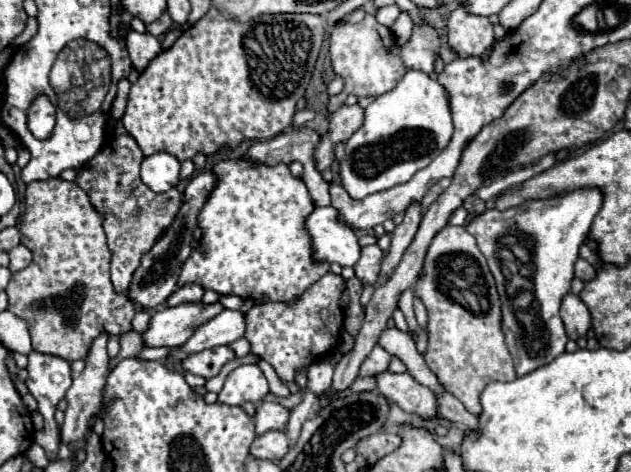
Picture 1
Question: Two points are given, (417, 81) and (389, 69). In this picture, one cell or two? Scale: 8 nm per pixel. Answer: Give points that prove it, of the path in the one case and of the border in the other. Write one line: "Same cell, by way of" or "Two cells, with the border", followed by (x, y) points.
Two cells, with the border (376, 98), (396, 87), (400, 79), (409, 70)

